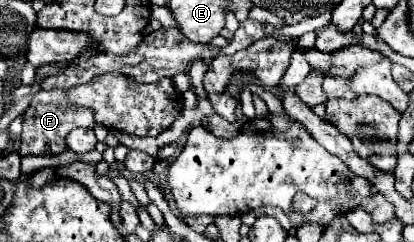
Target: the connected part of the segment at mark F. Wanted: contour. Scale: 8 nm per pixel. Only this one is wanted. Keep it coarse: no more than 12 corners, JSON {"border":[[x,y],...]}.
{"border":[[66,89],[40,91],[24,113],[20,155],[58,155],[94,111]]}

